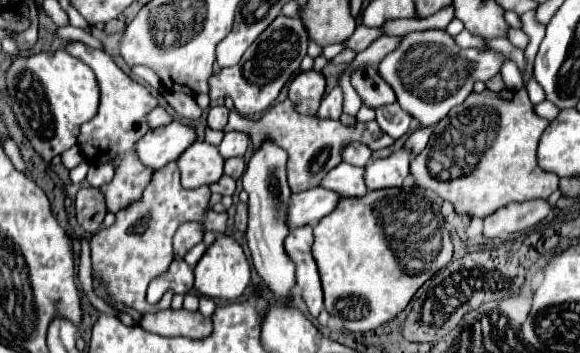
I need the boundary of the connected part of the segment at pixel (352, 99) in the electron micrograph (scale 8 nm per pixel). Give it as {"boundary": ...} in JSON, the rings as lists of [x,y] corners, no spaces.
{"boundary":[[[345,72],[345,74],[341,76],[341,80],[339,80],[339,86],[343,88],[343,94],[345,94],[343,112],[345,112],[345,114],[351,114],[351,116],[355,116],[355,114],[359,112],[359,108],[363,106],[363,102],[361,102],[359,94],[355,92],[355,88],[353,88],[353,86],[351,86],[351,82],[349,82],[349,72]]]}

